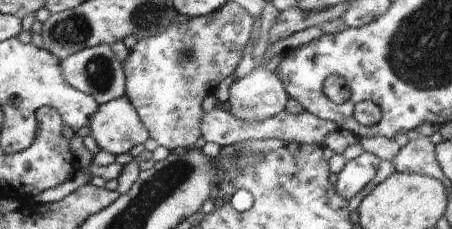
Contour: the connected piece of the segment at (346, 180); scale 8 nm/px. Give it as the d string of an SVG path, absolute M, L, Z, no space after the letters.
M364 151L354 160L349 160L337 174L335 191L349 202L350 198L354 198L372 182L379 165L380 160L377 156Z

